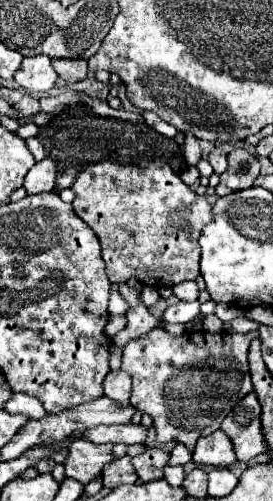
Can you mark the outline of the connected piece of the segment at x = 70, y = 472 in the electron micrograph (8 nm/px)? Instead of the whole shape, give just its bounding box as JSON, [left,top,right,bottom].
[65,438,113,484]

